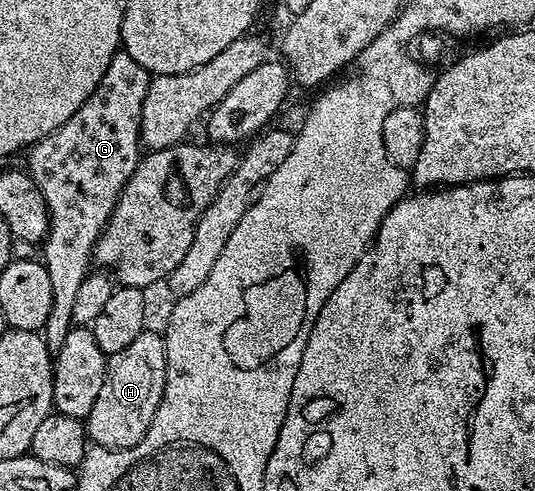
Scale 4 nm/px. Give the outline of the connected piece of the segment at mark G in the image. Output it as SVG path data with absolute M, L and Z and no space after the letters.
M123 52L113 54L102 80L98 80L98 88L90 92L82 108L78 108L78 112L74 112L74 116L70 116L66 124L54 128L50 136L38 140L27 151L27 173L31 174L34 184L38 184L42 200L46 200L48 209L48 234L42 243L42 261L50 276L52 307L50 316L46 316L42 333L48 350L53 354L62 348L66 332L72 330L74 300L78 296L78 288L82 288L84 279L90 273L88 264L90 266L93 263L96 242L114 212L114 204L122 188L128 183L134 168L141 160L140 121L149 81L148 70L142 68L142 64L134 60L134 56Z

